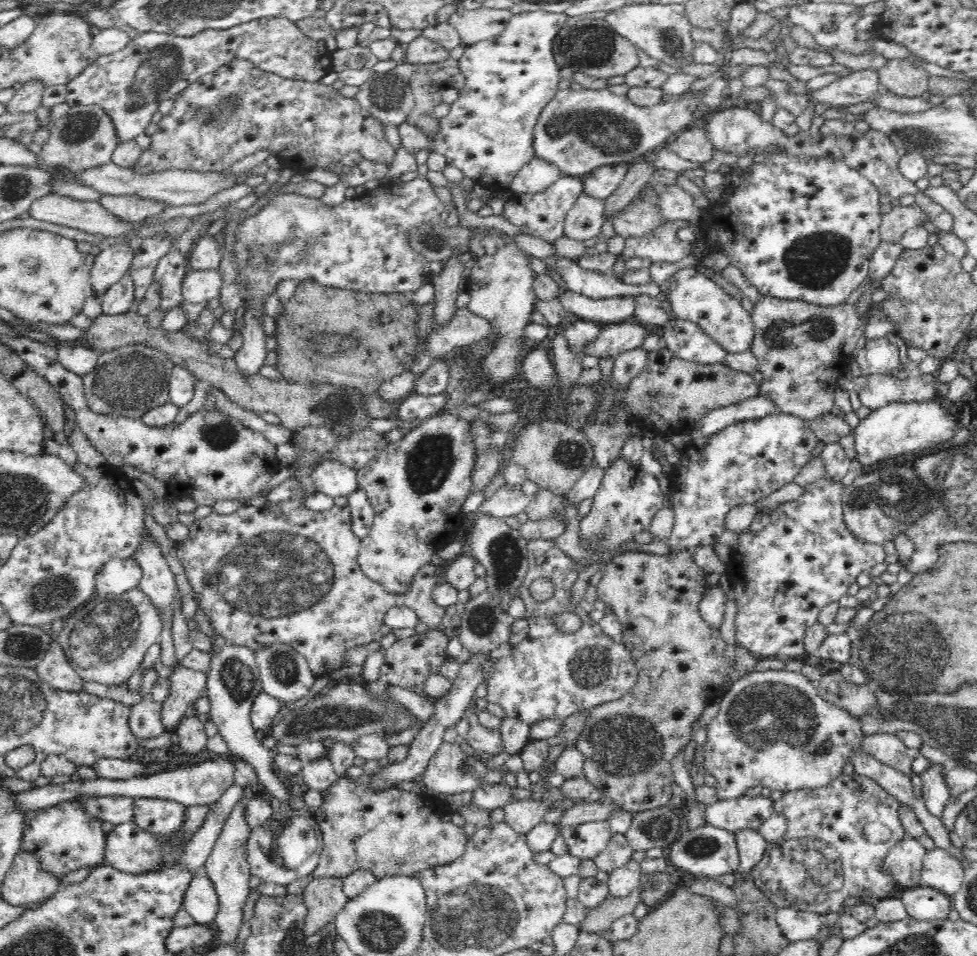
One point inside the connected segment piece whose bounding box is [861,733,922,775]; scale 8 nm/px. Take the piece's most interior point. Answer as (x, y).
(888, 749)

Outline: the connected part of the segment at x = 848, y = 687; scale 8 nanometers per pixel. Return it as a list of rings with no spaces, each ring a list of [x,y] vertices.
[[[841,671],[822,675],[817,689],[824,700],[845,709],[856,719],[873,715],[880,708],[875,692],[871,692],[868,685],[847,681],[841,675]]]

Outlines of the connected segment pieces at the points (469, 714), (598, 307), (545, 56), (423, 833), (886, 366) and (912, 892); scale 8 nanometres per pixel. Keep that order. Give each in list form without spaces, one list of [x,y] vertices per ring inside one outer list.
[[[471,708],[465,711],[464,717],[467,718],[471,727],[465,740],[474,751],[486,752],[491,757],[505,752],[501,729],[488,729],[481,726],[477,714]]]
[[[568,291],[564,292],[559,300],[568,316],[576,316],[585,321],[613,325],[634,320],[634,314],[636,314],[636,298],[634,296],[598,300]]]
[[[544,10],[523,11],[509,20],[500,36],[465,46],[464,55],[459,60],[459,71],[465,76],[465,83],[459,90],[457,100],[451,104],[449,113],[439,118],[438,132],[429,136],[419,126],[406,120],[397,126],[401,144],[412,154],[416,154],[418,150],[443,154],[448,165],[459,168],[466,178],[471,178],[488,189],[510,190],[520,169],[535,157],[535,126],[544,107],[559,92],[561,67],[556,64],[552,44],[558,31],[567,25],[568,17],[566,13]]]
[[[345,774],[321,794],[322,805],[313,811],[314,823],[321,841],[321,849],[316,856],[318,864],[312,874],[286,885],[290,894],[302,895],[312,879],[332,876],[343,879],[355,869],[367,869],[378,879],[391,876],[417,876],[428,868],[446,865],[465,854],[468,837],[463,827],[452,823],[451,816],[454,812],[448,808],[442,797],[417,795],[413,791],[405,792],[392,787],[376,791],[372,787],[372,777],[366,774],[355,780]]]
[[[886,337],[871,340],[857,356],[863,376],[898,372],[902,370],[898,346]]]
[[[930,887],[906,889],[901,899],[909,916],[919,921],[944,920],[950,914],[951,897]]]

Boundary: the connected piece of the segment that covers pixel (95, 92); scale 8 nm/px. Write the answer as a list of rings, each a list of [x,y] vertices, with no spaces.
[[[268,17],[226,29],[204,30],[199,35],[184,38],[174,33],[143,32],[128,41],[124,49],[110,55],[100,55],[67,86],[67,103],[70,107],[96,105],[106,111],[116,129],[118,143],[134,140],[148,128],[155,112],[166,116],[173,107],[176,96],[200,76],[216,70],[234,60],[248,60],[255,68],[272,72],[285,79],[320,82],[332,70],[331,56],[324,41],[308,38],[295,22],[284,17]]]

